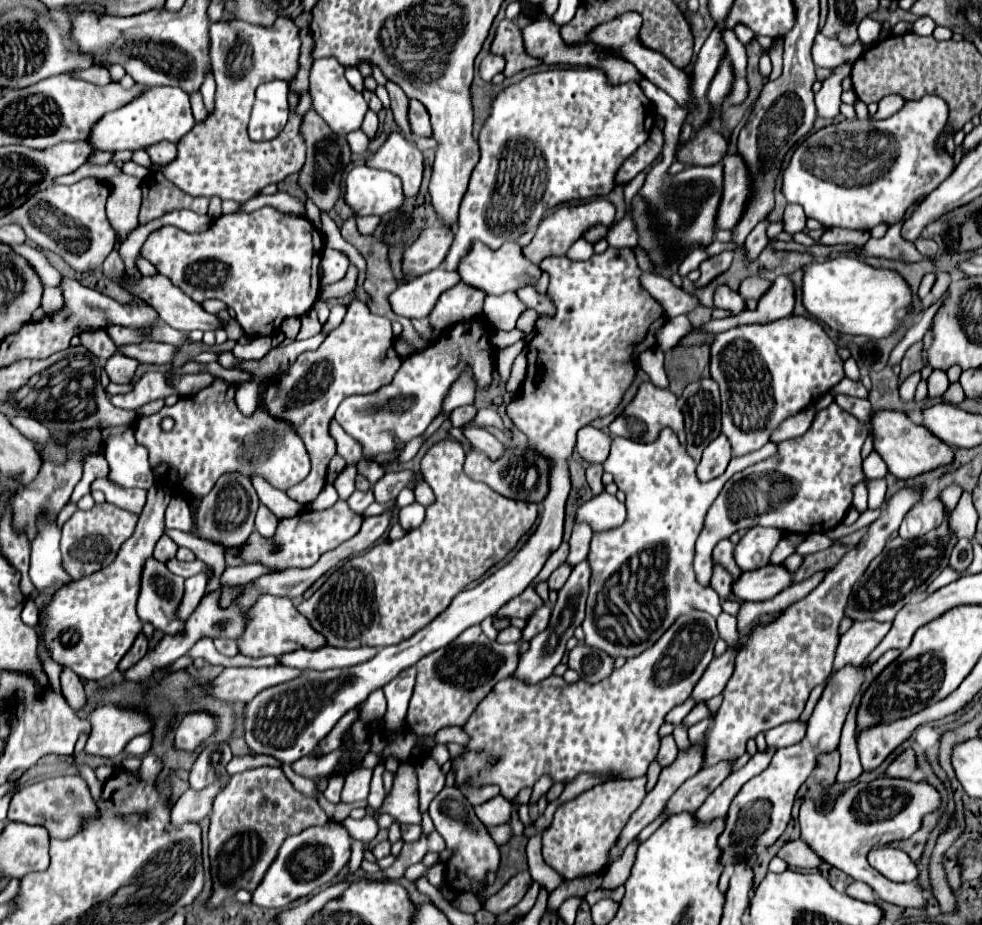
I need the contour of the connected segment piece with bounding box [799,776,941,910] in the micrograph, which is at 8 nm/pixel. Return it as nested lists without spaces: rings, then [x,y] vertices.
[[[877,778],[873,782],[859,782],[851,786],[843,796],[839,796],[831,810],[821,810],[815,802],[805,800],[801,804],[799,812],[799,826],[801,826],[801,838],[831,866],[843,870],[853,880],[861,880],[869,884],[877,896],[889,904],[897,904],[901,908],[925,908],[925,888],[921,888],[917,882],[899,884],[885,880],[871,864],[867,862],[869,850],[877,846],[885,846],[887,842],[905,840],[911,834],[915,834],[923,818],[931,812],[937,812],[941,808],[941,794],[935,786],[927,782],[913,782],[907,778]]]

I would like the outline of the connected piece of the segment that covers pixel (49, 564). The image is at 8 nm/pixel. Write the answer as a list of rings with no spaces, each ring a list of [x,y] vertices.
[[[43,520],[37,522],[39,536],[31,542],[31,568],[29,578],[39,590],[39,596],[35,598],[39,612],[45,612],[45,606],[49,604],[55,590],[59,590],[63,584],[67,584],[71,578],[61,568],[61,552],[59,552],[59,538],[61,530],[57,524],[45,524]]]

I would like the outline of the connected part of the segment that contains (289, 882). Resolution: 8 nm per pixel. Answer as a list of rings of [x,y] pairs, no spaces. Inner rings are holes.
[[[327,822],[325,826],[307,828],[295,836],[289,836],[277,852],[277,858],[269,866],[265,878],[253,892],[253,904],[263,908],[283,908],[291,902],[311,896],[315,890],[327,886],[343,870],[351,856],[351,836],[337,824]]]

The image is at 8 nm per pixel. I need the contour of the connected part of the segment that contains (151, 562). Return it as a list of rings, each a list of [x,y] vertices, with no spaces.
[[[157,558],[145,560],[141,572],[141,592],[137,600],[137,614],[141,620],[151,622],[163,634],[177,634],[183,622],[175,618],[175,610],[183,596],[183,578],[169,572]]]

